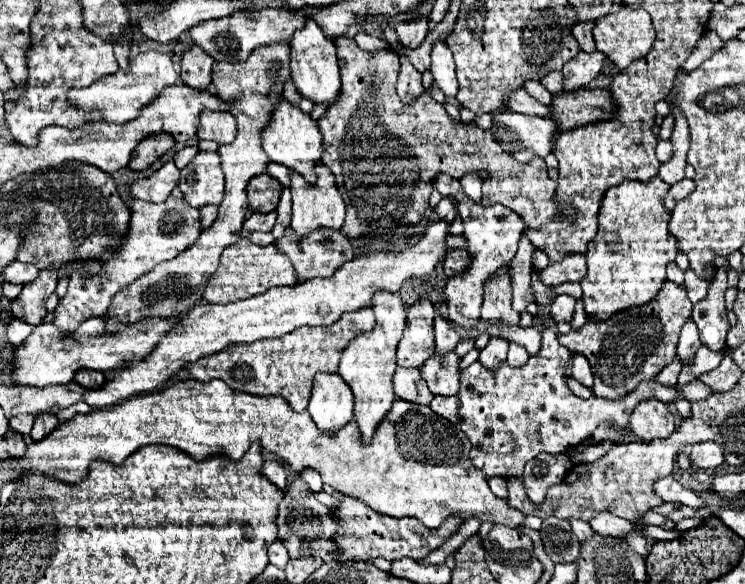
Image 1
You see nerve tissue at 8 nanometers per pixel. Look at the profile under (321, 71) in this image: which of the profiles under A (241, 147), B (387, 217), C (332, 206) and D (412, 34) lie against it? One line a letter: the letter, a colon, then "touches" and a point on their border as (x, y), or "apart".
A: touches (289, 60)
B: touches (338, 65)
C: apart
D: apart

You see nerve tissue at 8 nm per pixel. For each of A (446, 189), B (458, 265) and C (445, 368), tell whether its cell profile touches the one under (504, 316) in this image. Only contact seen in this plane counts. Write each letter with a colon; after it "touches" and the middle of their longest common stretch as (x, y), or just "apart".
A: touches (484, 287)
B: apart
C: apart

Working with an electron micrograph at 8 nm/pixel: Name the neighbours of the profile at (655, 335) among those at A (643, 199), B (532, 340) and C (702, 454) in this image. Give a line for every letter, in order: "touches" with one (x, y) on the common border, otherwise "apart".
A: touches (629, 308)
B: apart
C: apart

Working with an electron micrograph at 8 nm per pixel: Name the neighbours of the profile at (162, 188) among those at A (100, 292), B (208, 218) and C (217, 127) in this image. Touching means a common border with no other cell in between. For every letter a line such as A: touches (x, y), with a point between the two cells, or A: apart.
A: touches (155, 202)
B: apart
C: apart

